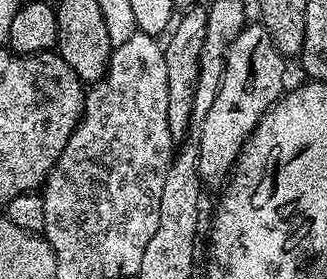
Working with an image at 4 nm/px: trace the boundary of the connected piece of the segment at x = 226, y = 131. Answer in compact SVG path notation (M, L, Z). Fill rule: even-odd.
M247 24L232 44L224 64L224 78L220 92L212 100L208 116L197 127L200 136L198 174L207 187L225 183L229 179L248 136L256 128L260 116L273 102L283 97L286 82L287 59L272 44L265 26Z

